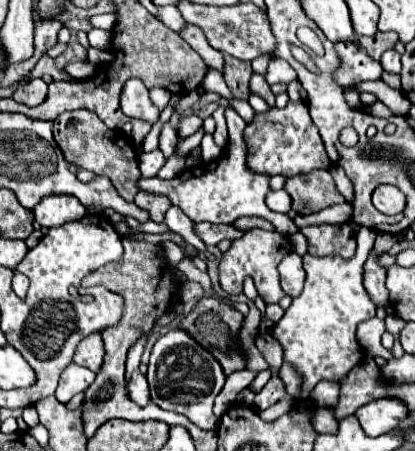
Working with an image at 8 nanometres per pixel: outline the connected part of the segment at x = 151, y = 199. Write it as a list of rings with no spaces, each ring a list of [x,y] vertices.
[[[138,192],[134,204],[142,210],[146,210],[150,214],[150,220],[154,220],[156,224],[162,222],[166,210],[170,208],[170,200],[166,196],[156,196],[156,194],[148,194],[148,192]]]

